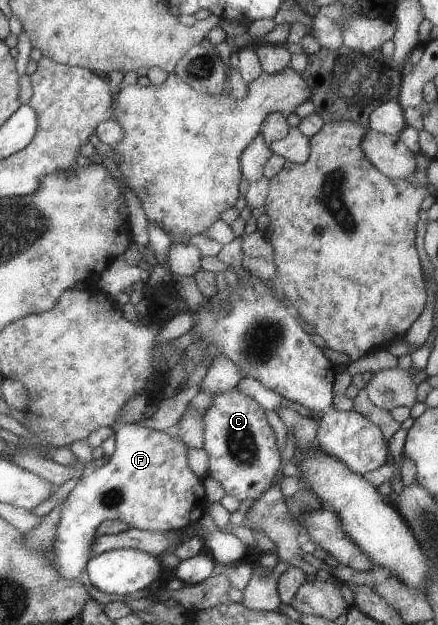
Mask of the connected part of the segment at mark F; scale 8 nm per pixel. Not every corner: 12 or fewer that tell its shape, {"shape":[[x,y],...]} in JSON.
{"shape":[[119,427],[63,503],[52,565],[84,571],[104,520],[186,529],[204,485],[178,436]]}

